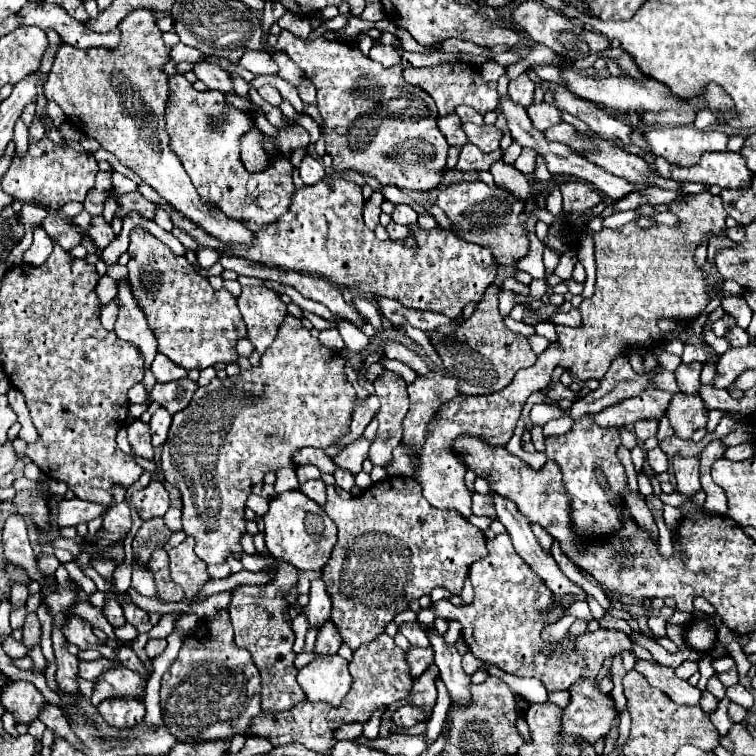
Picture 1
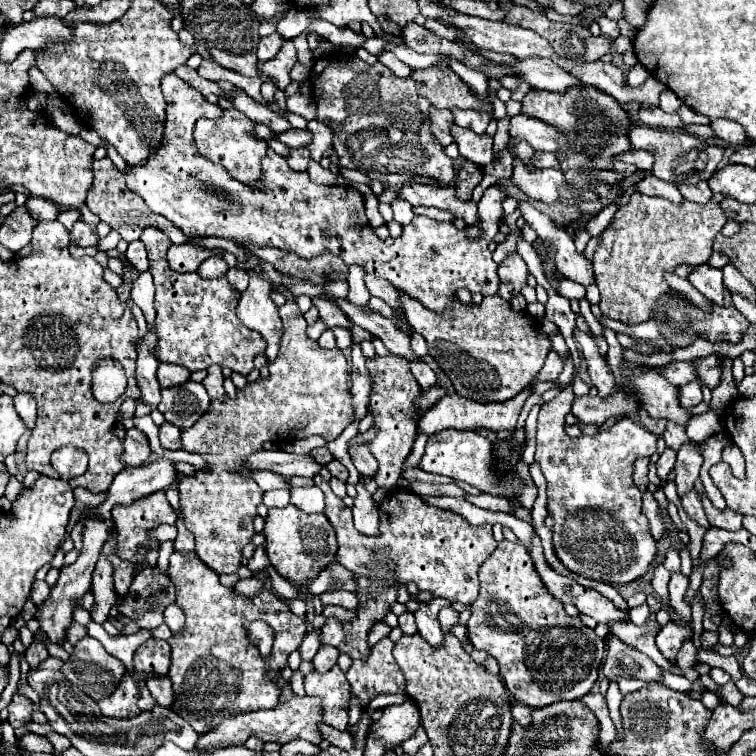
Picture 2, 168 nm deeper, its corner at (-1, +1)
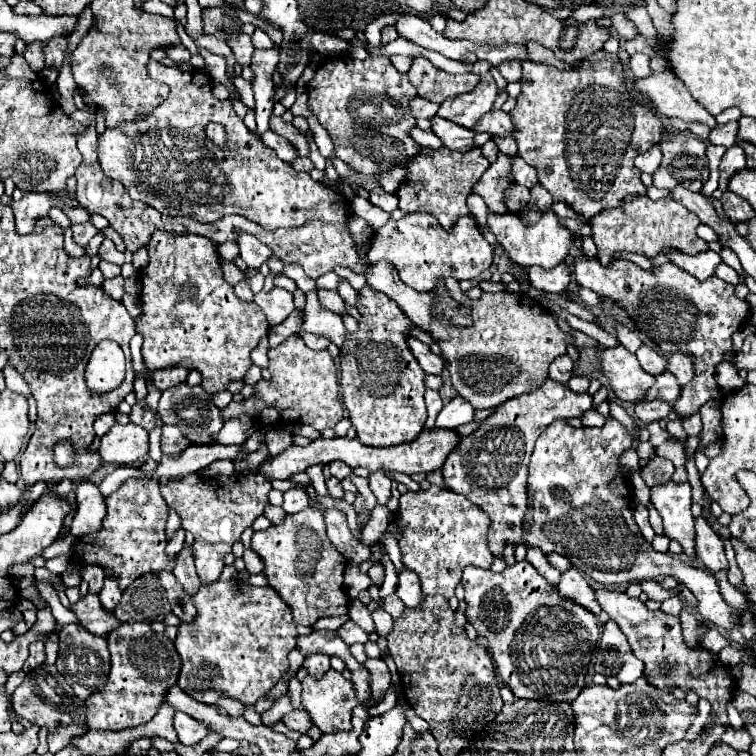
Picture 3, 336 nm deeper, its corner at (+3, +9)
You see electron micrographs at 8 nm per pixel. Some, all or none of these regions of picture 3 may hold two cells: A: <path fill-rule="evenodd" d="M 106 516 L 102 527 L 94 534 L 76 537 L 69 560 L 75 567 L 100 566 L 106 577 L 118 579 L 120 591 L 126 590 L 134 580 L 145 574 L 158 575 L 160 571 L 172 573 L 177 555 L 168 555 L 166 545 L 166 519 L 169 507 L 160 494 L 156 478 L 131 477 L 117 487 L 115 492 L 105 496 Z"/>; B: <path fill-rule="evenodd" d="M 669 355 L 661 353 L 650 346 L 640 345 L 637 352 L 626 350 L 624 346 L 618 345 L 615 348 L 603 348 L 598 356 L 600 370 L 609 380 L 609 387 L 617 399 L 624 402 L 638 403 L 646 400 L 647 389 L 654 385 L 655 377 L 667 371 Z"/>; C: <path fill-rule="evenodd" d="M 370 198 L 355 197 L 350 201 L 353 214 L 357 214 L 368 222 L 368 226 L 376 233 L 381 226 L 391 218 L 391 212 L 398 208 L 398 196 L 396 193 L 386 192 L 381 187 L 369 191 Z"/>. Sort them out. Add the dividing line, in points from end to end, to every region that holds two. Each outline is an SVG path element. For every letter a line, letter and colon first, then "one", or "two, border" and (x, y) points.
A: one
B: two, border (635, 353), (639, 365), (654, 377)
C: two, border (366, 199), (378, 207), (389, 214)

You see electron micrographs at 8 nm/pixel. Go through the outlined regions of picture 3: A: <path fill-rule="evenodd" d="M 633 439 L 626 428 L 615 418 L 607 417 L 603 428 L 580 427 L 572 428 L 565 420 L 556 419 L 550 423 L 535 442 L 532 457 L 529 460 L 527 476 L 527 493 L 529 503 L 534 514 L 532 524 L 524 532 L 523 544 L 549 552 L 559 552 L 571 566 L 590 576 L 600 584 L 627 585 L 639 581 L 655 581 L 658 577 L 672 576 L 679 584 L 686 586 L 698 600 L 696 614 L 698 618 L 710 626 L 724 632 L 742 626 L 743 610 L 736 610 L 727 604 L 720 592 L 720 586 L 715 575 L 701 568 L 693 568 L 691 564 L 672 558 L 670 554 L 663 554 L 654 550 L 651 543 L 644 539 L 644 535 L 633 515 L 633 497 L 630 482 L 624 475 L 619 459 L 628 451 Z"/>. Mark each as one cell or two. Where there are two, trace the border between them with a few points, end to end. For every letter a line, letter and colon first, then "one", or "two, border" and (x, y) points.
A: one

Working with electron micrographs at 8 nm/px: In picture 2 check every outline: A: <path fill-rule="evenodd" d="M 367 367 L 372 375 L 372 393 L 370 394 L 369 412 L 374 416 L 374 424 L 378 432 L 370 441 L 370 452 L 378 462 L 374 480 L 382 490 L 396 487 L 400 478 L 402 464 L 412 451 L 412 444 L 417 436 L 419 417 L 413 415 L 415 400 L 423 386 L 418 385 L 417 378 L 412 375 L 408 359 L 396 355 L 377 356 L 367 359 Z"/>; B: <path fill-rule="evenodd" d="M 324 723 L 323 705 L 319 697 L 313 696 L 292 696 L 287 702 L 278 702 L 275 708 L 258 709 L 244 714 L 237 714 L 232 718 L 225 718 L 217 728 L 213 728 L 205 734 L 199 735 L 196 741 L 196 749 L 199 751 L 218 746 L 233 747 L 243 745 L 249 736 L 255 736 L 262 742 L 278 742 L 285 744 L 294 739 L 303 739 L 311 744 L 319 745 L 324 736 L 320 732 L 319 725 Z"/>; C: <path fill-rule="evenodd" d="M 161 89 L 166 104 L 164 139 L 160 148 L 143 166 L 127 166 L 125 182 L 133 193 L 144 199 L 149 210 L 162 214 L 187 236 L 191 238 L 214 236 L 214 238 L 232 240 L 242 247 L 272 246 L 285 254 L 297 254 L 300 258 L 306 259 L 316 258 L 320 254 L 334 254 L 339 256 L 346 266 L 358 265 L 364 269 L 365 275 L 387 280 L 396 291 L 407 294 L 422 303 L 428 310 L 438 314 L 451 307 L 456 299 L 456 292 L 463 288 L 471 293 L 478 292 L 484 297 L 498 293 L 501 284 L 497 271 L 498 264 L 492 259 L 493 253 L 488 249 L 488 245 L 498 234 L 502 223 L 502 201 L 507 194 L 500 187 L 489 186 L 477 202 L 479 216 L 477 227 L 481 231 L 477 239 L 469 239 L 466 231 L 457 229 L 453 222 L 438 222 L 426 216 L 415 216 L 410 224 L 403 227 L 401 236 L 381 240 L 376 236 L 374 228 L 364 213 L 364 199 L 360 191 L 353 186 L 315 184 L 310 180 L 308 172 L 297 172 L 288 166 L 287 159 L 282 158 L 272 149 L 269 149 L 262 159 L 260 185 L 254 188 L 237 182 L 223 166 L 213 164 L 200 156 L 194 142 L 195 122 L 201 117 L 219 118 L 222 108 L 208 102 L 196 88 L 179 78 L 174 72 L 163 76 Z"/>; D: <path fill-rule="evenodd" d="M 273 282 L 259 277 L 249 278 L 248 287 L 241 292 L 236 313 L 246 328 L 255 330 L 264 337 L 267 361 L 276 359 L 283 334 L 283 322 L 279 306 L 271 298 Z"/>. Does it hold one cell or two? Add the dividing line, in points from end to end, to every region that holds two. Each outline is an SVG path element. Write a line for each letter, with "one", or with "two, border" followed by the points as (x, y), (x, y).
A: one
B: one
C: one
D: one

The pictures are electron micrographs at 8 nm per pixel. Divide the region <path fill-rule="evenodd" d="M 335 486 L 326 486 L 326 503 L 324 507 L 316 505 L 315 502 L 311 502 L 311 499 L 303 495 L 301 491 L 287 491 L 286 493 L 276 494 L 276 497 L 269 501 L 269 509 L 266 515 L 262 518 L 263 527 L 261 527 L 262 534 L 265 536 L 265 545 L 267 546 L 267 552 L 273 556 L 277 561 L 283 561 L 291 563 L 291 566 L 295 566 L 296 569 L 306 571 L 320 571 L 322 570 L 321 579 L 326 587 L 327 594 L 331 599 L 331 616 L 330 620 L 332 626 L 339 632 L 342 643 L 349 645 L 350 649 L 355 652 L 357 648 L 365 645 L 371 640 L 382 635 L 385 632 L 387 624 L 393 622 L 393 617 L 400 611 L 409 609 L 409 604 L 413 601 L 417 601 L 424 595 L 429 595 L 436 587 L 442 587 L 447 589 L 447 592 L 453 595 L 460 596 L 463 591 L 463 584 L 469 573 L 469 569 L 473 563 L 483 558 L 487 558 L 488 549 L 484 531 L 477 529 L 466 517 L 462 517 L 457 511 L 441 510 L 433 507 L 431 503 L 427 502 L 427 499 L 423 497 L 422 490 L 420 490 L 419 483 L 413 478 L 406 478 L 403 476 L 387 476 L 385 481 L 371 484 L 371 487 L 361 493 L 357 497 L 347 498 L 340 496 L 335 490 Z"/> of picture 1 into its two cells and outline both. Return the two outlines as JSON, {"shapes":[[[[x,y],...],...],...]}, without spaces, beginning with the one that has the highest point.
{"shapes":[[[[387,476],[385,481],[371,484],[361,495],[352,498],[340,496],[335,489],[333,485],[326,486],[323,509],[337,526],[338,539],[327,564],[322,567],[321,579],[331,599],[332,626],[339,632],[342,643],[349,645],[353,652],[384,634],[385,627],[397,613],[409,609],[410,603],[429,595],[436,587],[460,596],[471,565],[487,558],[488,540],[484,531],[471,525],[457,511],[433,507],[413,478]]],[[[299,490],[276,494],[268,503],[269,509],[262,518],[261,527],[268,554],[277,561],[291,563],[302,572],[322,570],[338,539],[337,526],[323,507],[311,502]]]]}

